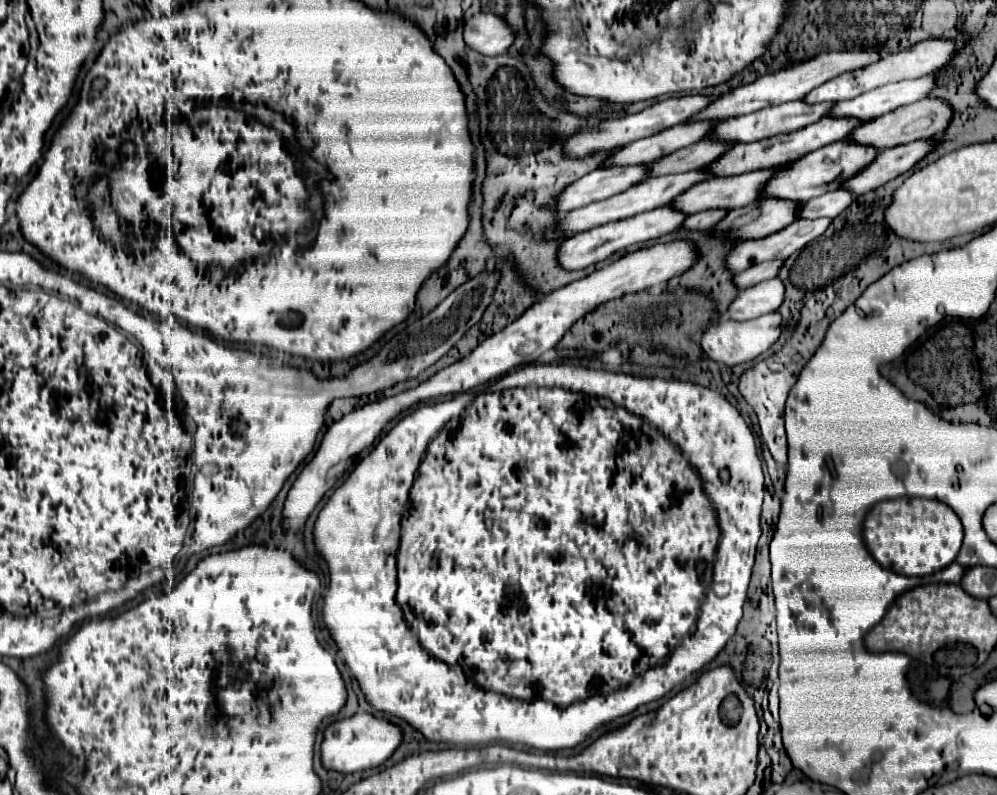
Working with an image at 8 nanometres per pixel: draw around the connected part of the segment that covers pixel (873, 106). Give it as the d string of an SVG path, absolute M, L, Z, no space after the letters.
M928 73L918 79L904 79L898 83L890 83L868 93L858 95L856 99L840 101L834 107L834 117L858 117L858 119L874 119L884 113L890 113L902 105L910 105L914 101L926 99L938 87L938 73Z

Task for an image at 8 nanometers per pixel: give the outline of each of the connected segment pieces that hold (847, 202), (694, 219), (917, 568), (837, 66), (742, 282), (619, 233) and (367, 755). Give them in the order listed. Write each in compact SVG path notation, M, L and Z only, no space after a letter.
M848 189L828 191L822 197L814 197L814 199L806 201L806 209L802 209L802 219L836 217L842 211L846 211L856 199L858 199L858 195Z
M706 209L702 213L694 213L686 219L688 229L710 229L714 225L718 225L718 221L722 221L726 217L726 209Z
M900 497L876 503L864 519L864 541L870 555L898 575L930 575L948 567L960 547L964 529L958 515L944 503L920 497Z
M856 49L856 51L830 51L830 53L820 53L818 57L814 59L808 59L796 67L788 67L788 69L782 69L778 73L772 73L772 75L764 75L760 79L756 79L754 83L750 85L742 85L726 95L722 95L716 105L710 105L704 109L704 113L692 117L690 121L698 121L698 119L728 119L728 117L740 117L740 115L746 115L746 113L754 113L754 111L760 111L764 107L772 107L772 105L780 105L780 103L786 103L786 101L794 101L794 99L804 99L806 93L810 93L812 89L816 89L818 85L846 73L846 71L854 71L854 69L860 69L864 65L870 65L870 63L876 63L882 59L882 51L876 51L876 49Z
M764 261L764 263L758 263L758 265L752 265L750 269L738 273L734 277L734 283L740 287L740 289L746 289L750 285L756 285L760 281L766 281L766 279L774 279L778 277L780 269L782 269L784 261Z
M662 205L662 207L656 207L652 211L646 211L646 213L638 213L638 215L632 215L632 217L626 217L626 219L620 219L620 221L612 221L612 223L606 223L606 225L600 225L600 227L594 227L594 229L588 229L584 233L578 233L576 237L570 237L562 247L560 247L560 253L558 253L558 261L562 263L562 267L568 267L568 269L582 269L582 267L588 267L592 263L598 263L602 259L606 259L610 253L618 251L618 249L624 249L628 245L634 245L634 243L644 243L644 241L650 241L650 239L656 239L656 237L662 237L666 233L672 233L674 229L678 229L684 219L688 215L674 209L672 205Z
M356 713L354 717L334 721L324 731L322 741L322 765L324 769L334 769L342 773L354 773L362 769L372 769L382 765L400 745L402 727L390 723L388 719L374 717L370 713Z

